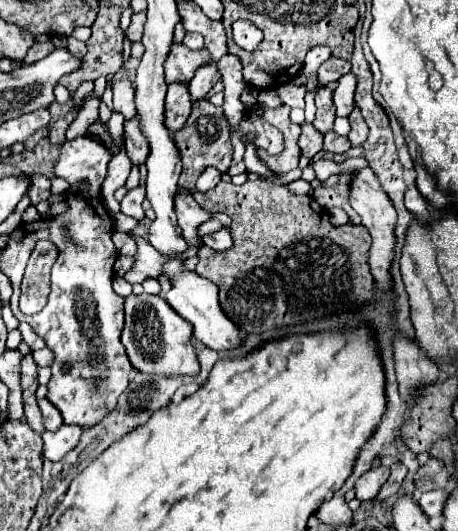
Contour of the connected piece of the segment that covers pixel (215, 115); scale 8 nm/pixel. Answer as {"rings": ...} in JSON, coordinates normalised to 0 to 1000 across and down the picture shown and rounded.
{"rings":[[[439,186],[439,190],[421,194],[421,209],[417,209],[408,232],[400,235],[400,243],[378,250],[378,262],[382,262],[382,269],[395,284],[395,299],[400,299],[400,322],[395,322],[395,333],[391,333],[395,352],[421,356],[434,326],[448,315],[469,315],[483,326],[491,326],[504,311],[509,273],[504,273],[504,258],[500,258],[496,224],[487,217],[487,205],[465,198],[456,186]]]}

